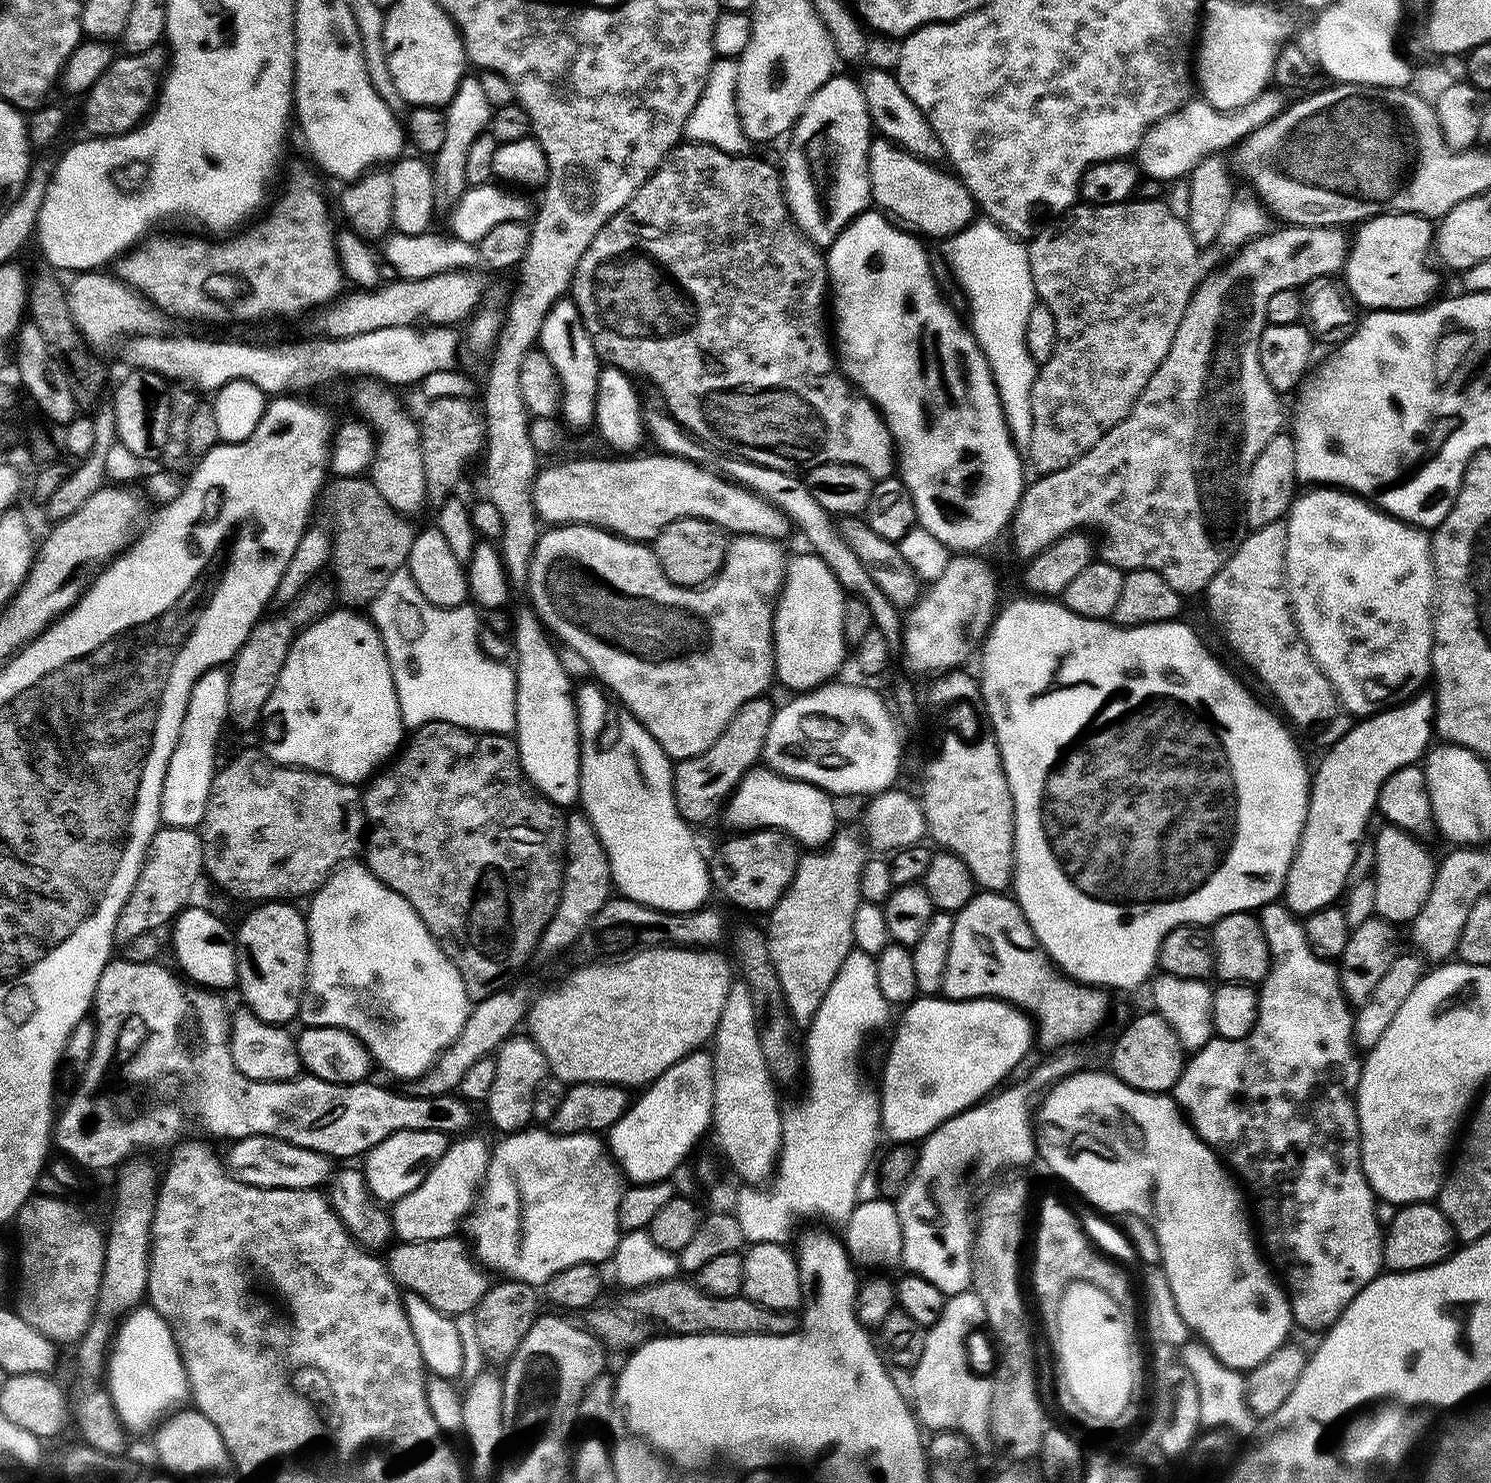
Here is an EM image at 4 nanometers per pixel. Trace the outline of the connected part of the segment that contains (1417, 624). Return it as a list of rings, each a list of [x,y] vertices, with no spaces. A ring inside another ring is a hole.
[[[1312,486],[1301,491],[1292,501],[1286,517],[1286,558],[1284,559],[1284,579],[1288,590],[1288,603],[1292,605],[1292,615],[1296,618],[1296,628],[1300,639],[1306,642],[1314,662],[1326,674],[1334,686],[1341,704],[1353,717],[1363,718],[1379,712],[1391,705],[1401,703],[1421,691],[1432,670],[1432,622],[1434,619],[1434,589],[1436,577],[1432,571],[1430,540],[1421,529],[1395,520],[1386,512],[1381,512],[1374,504],[1369,504],[1361,496],[1346,492],[1343,488]]]

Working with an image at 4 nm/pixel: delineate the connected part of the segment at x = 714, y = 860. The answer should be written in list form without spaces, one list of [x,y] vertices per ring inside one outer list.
[[[758,828],[732,835],[710,856],[708,875],[712,878],[712,887],[730,903],[748,912],[771,913],[796,873],[798,844],[787,833],[776,828]]]

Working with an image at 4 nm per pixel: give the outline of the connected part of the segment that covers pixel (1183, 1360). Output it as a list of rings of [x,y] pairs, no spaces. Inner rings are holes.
[[[1191,1339],[1181,1348],[1178,1360],[1194,1377],[1201,1408],[1199,1418],[1201,1427],[1208,1430],[1223,1427],[1241,1437],[1242,1435],[1251,1437],[1257,1429],[1258,1417],[1249,1410],[1245,1398],[1247,1377],[1239,1369],[1226,1366],[1202,1340]]]

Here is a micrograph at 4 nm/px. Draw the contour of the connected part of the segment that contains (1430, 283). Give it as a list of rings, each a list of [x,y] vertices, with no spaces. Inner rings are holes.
[[[1405,212],[1371,216],[1353,232],[1342,269],[1343,287],[1352,300],[1361,304],[1361,309],[1410,312],[1433,303],[1440,280],[1428,269],[1434,235],[1429,217]]]

